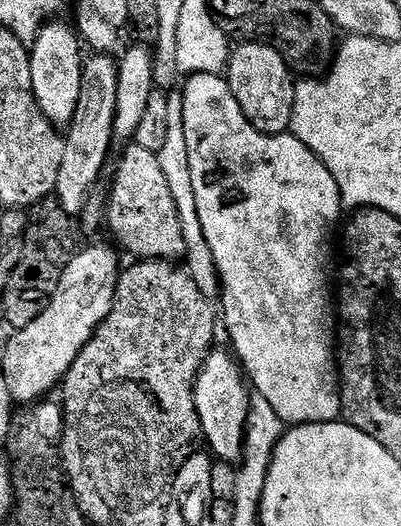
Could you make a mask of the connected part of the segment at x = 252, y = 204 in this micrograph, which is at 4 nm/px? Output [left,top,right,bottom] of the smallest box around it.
[182,75,342,425]

